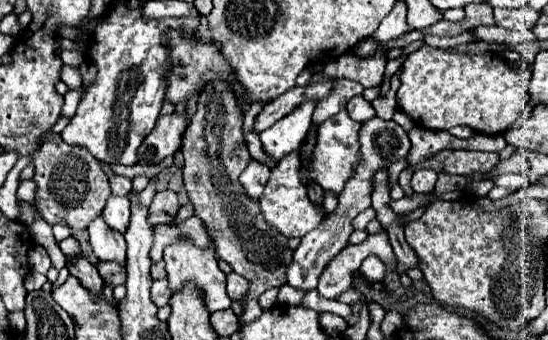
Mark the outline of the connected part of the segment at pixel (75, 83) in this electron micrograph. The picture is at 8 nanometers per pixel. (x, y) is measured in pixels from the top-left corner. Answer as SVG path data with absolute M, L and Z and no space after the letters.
M66 66L64 72L62 72L62 82L66 82L70 90L78 88L78 86L82 84L82 80L80 80L80 70L78 70L78 68L72 68L72 66Z

